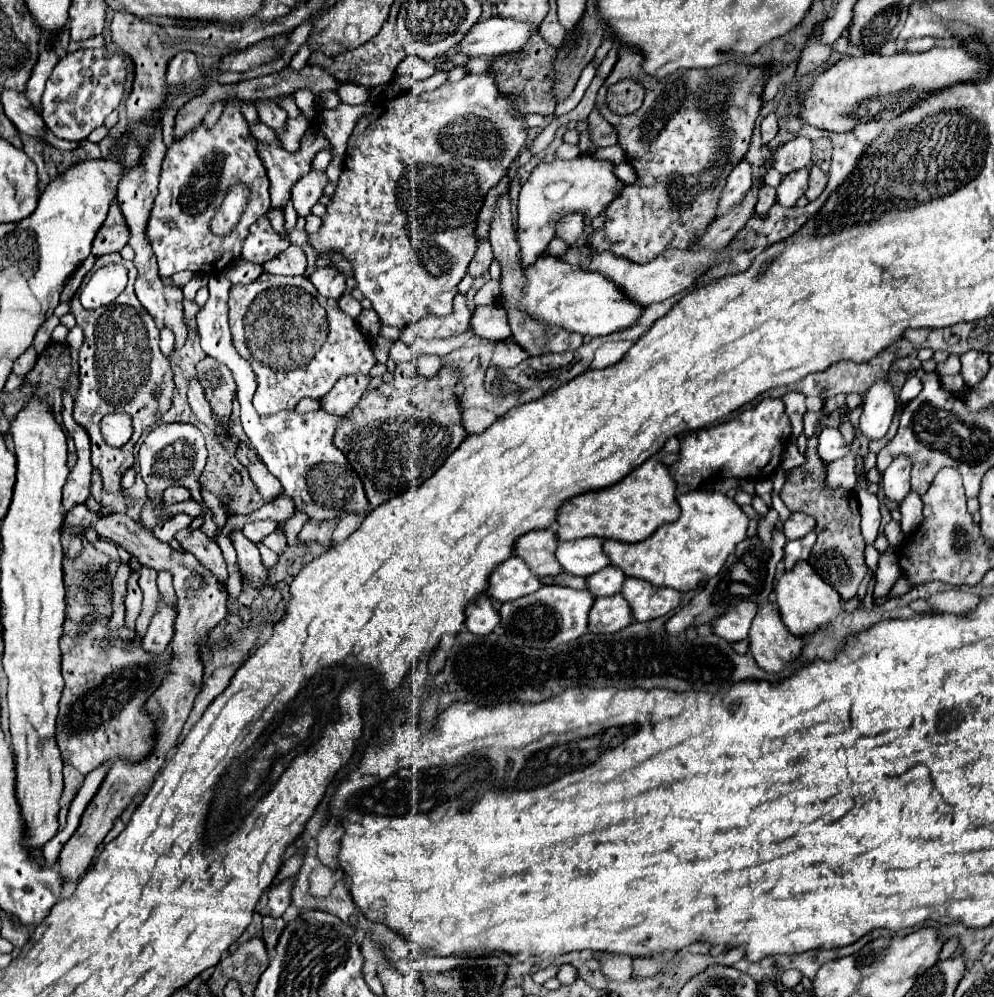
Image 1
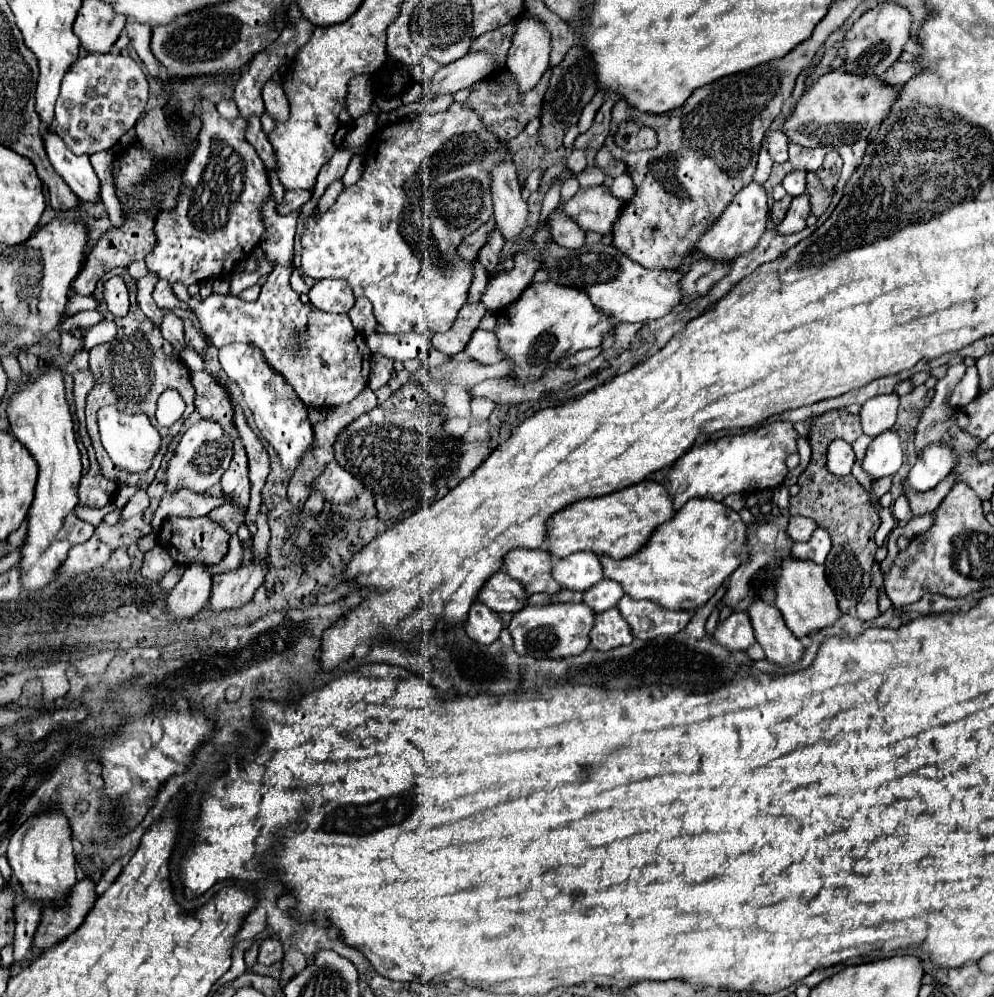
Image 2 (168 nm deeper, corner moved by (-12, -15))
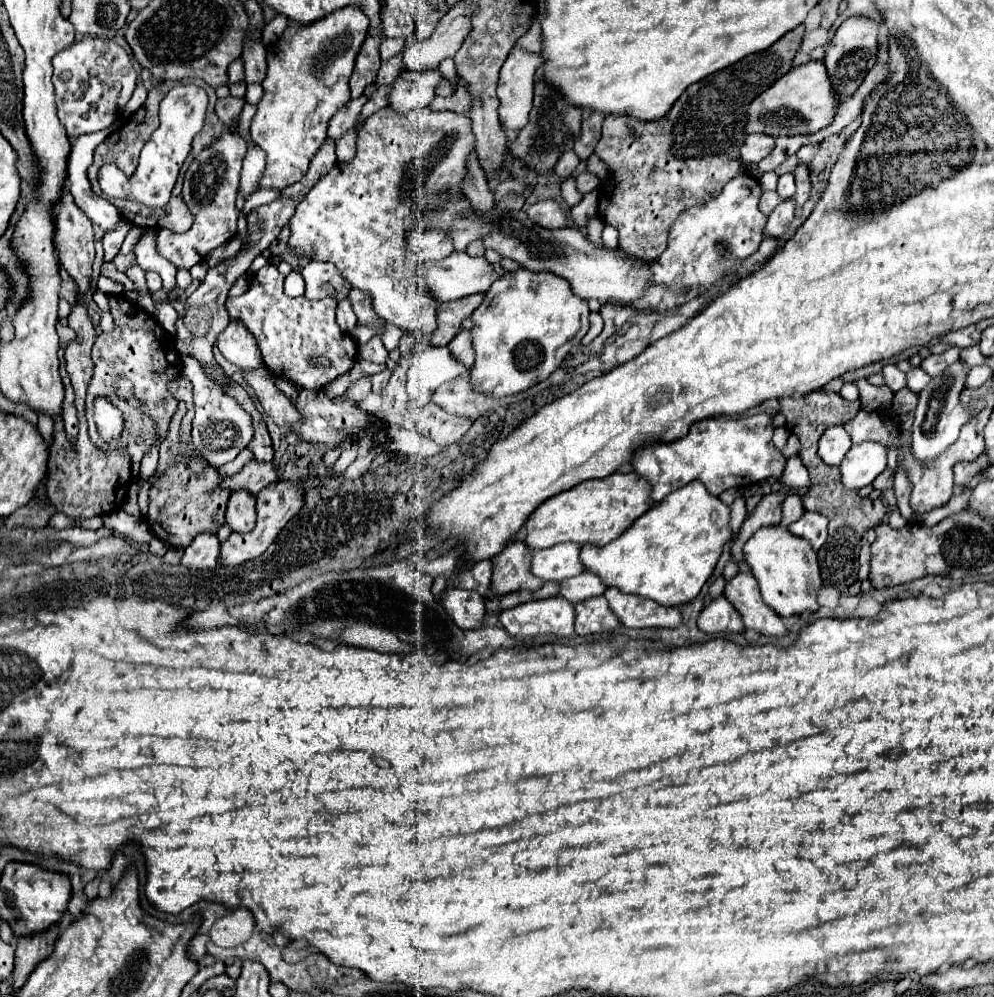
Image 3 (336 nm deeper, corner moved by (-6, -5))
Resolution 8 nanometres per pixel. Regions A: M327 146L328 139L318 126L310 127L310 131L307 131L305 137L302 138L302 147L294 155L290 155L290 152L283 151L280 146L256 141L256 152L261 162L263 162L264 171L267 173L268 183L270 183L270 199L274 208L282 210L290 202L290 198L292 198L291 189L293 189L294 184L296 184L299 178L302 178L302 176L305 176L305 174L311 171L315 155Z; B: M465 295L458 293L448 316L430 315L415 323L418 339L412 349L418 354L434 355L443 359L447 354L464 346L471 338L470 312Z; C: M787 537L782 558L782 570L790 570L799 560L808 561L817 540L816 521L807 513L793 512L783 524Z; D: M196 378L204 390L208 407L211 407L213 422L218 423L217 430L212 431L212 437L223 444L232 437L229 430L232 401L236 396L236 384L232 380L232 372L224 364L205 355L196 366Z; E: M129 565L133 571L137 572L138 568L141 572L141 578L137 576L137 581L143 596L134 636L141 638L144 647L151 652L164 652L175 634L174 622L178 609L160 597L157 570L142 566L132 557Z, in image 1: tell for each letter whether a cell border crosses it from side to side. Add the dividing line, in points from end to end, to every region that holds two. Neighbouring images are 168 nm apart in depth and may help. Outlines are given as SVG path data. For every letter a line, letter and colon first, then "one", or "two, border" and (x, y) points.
A: one
B: two, border (469, 331), (441, 338), (427, 339), (421, 336), (418, 337)
C: two, border (815, 529), (811, 529), (797, 539), (789, 539), (787, 541)
D: one
E: two, border (159, 597), (155, 601), (155, 610), (151, 614), (146, 631), (141, 638)

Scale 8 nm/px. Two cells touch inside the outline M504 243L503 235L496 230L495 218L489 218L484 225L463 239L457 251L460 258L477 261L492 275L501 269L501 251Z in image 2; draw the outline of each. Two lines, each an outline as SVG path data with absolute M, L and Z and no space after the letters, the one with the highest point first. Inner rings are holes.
M489 218L479 229L471 232L471 235L463 239L463 242L461 242L457 248L460 258L476 262L478 260L479 251L484 247L484 244L487 244L493 230L496 230L496 221L495 218Z
M493 230L487 244L481 248L477 262L489 272L490 275L496 274L501 269L501 251L505 243L503 235L498 230Z

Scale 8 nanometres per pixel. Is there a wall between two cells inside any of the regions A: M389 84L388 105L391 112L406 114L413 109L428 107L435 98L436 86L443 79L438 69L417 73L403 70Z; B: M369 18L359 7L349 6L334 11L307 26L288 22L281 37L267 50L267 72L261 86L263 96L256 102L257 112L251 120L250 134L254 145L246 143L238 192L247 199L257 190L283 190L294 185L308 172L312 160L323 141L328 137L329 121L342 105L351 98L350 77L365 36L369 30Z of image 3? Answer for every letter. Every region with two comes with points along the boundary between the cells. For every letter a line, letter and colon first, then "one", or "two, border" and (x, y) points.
A: one
B: two, border (255, 144), (265, 154), (264, 170), (257, 184), (258, 189)

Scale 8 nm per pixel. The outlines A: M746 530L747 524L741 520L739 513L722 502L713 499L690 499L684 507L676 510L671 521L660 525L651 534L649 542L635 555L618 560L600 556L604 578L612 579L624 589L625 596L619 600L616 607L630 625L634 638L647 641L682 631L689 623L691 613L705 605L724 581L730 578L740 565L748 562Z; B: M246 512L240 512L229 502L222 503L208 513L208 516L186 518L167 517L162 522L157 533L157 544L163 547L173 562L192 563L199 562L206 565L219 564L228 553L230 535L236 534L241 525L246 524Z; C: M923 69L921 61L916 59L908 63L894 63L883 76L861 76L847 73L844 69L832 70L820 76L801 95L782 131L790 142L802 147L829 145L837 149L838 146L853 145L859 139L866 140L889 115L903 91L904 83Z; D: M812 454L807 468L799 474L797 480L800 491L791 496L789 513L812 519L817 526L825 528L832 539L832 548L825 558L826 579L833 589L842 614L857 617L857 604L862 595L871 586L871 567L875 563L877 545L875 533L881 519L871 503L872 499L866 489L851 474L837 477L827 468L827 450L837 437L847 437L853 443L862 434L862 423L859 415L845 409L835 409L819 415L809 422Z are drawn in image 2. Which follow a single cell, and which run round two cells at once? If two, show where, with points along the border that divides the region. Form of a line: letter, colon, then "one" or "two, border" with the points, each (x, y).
A: two, border (625, 594), (636, 599), (646, 598), (664, 608), (682, 609), (690, 613)
B: two, border (207, 516), (219, 523), (230, 534)
C: two, border (879, 77), (889, 84), (903, 85)
D: one

